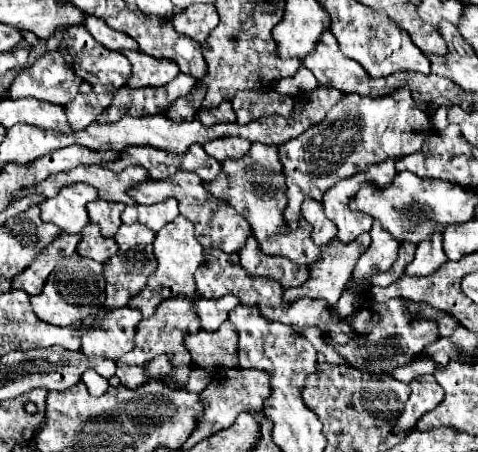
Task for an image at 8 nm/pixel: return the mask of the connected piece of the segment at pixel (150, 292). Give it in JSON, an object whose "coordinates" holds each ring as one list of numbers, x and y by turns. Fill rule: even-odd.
{"coordinates":[[178,216,174,222,170,222,156,234,154,252,156,252,158,268,152,274,152,278,148,278,148,286,136,298,130,300,130,308,140,310,144,318,150,318,160,302,174,296,192,296,196,292,194,272,196,272,196,266,200,266,202,254,204,254,200,242,196,242,194,238,192,222,188,222,184,216]]}

